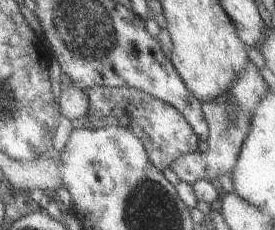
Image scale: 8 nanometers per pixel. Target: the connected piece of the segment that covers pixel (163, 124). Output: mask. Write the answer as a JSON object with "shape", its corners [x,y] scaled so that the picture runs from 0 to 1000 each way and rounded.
{"shape":[[[338,374],[313,391],[324,435],[324,491],[309,526],[335,535],[342,557],[389,548],[451,552],[462,570],[509,596],[538,696],[582,743],[622,722],[655,674],[720,657],[724,600],[684,539],[684,526],[625,457],[549,422],[538,404],[491,383]]]}

